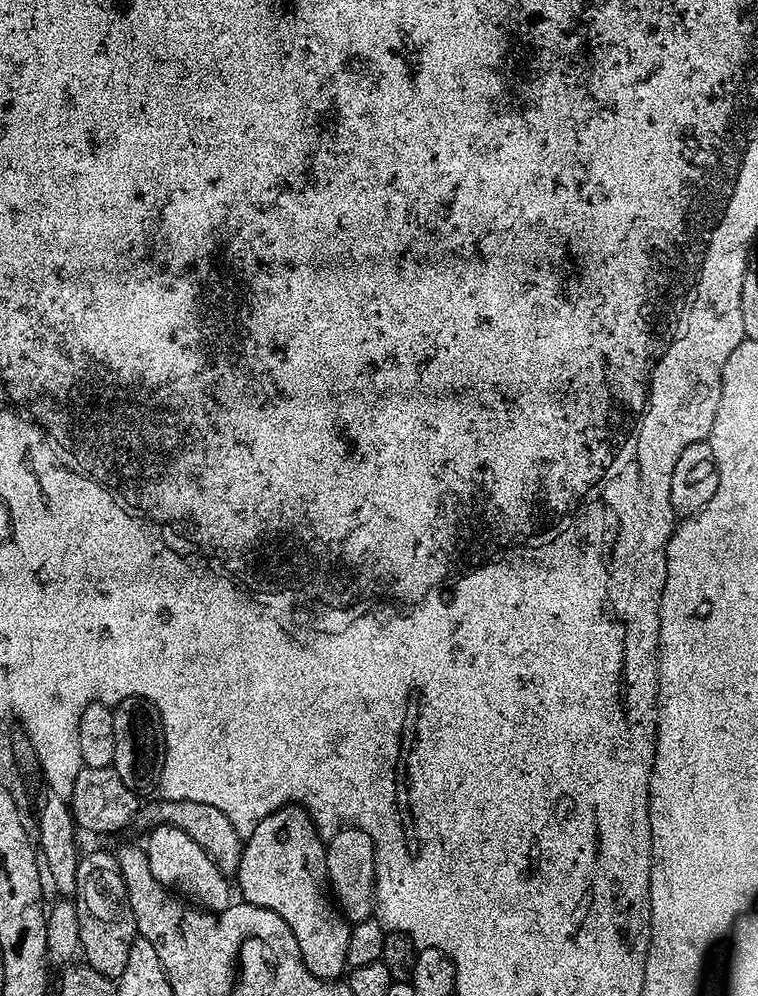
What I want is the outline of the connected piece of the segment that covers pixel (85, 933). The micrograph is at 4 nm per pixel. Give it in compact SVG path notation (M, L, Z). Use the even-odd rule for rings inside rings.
M87 852L78 862L78 882L74 903L78 910L78 930L80 931L80 952L83 963L89 964L98 974L109 978L119 978L126 970L126 958L130 946L137 938L134 914L126 894L122 874L118 870L115 855L109 852Z

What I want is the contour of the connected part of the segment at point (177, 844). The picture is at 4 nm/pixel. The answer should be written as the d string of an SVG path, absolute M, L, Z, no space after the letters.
M158 824L151 829L146 851L150 862L150 874L169 892L183 898L189 905L209 912L226 910L234 902L234 892L228 889L229 877L223 876L218 866L181 828L172 824Z

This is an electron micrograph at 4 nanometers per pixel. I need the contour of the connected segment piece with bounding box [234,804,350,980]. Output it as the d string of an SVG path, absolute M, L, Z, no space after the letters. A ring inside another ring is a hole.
M288 804L274 810L244 840L244 853L234 877L240 883L243 903L274 910L298 938L298 950L306 970L314 978L340 980L345 975L346 942L350 924L336 907L328 887L326 842L318 834L306 809Z

